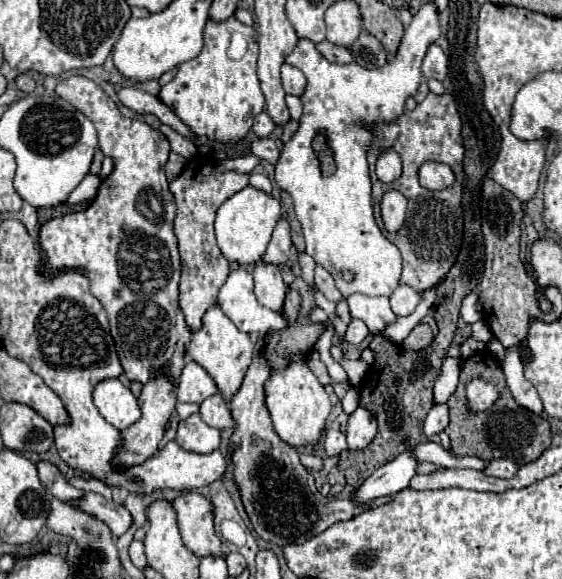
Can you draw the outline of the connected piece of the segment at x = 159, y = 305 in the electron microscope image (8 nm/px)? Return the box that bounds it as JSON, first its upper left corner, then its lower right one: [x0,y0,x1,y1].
[40,76,192,384]

